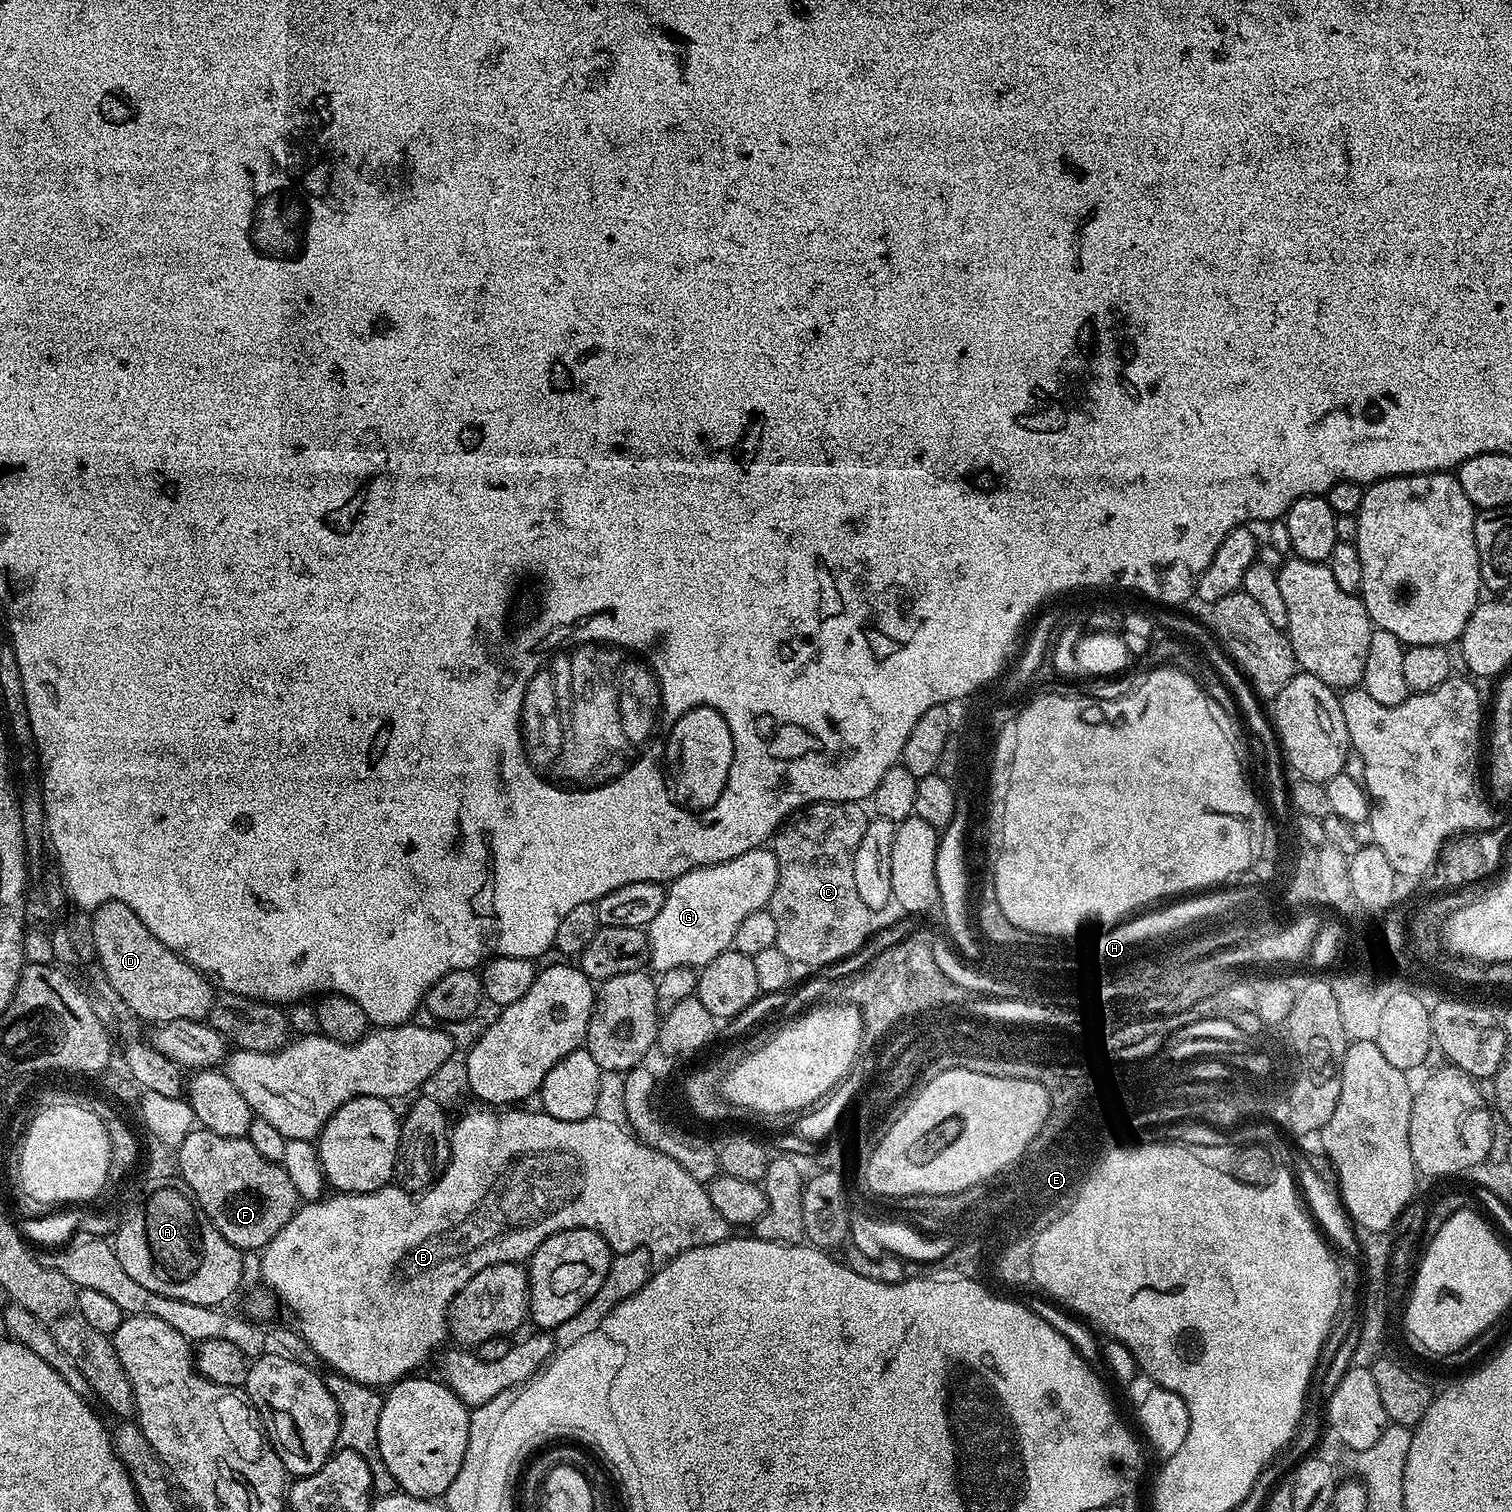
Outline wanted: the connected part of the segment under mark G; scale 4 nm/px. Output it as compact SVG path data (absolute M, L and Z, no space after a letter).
M761 846L746 854L738 854L738 858L730 858L721 864L707 864L705 868L695 868L671 881L666 888L666 902L662 902L662 910L654 917L654 922L647 926L648 954L650 964L656 967L657 973L674 970L678 966L695 968L714 962L718 954L732 948L732 939L750 914L767 909L768 899L774 894L774 886L778 882L778 862L767 847Z

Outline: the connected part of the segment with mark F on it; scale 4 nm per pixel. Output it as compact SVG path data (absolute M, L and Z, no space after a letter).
M193 1130L180 1143L178 1155L179 1179L186 1181L190 1190L194 1190L202 1210L206 1210L210 1222L214 1222L222 1238L238 1249L264 1249L296 1213L298 1197L290 1174L286 1174L283 1164L262 1158L262 1154L258 1154L245 1137L230 1138L207 1130Z

